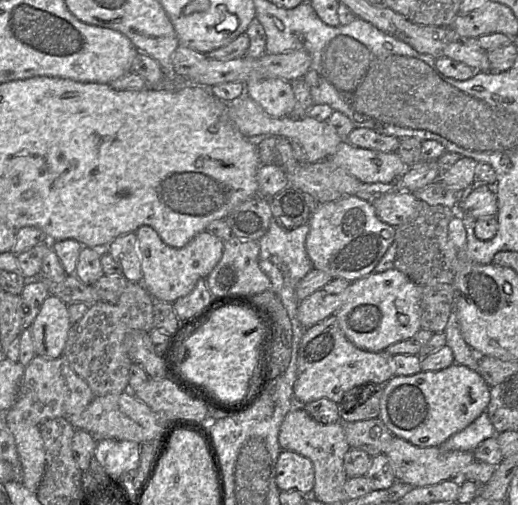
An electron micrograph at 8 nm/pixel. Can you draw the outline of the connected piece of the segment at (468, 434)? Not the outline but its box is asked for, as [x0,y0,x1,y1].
[439,411,498,451]

